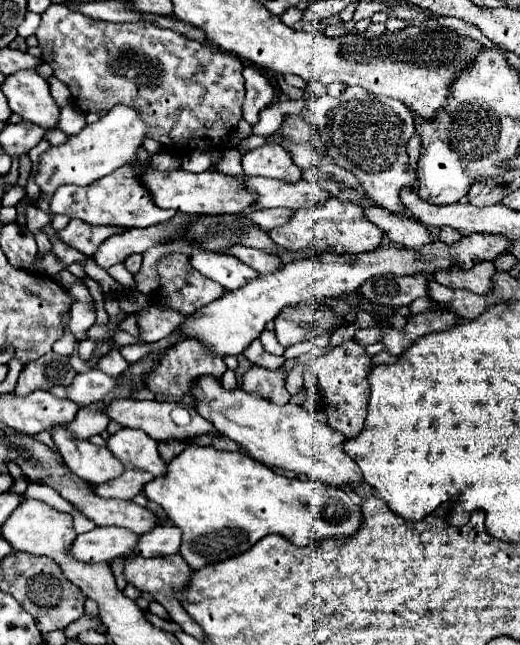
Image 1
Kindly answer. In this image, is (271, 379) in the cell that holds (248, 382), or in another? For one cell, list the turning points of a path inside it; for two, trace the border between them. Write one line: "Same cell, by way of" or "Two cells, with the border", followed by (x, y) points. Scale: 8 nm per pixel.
Same cell, by way of (269, 375)

